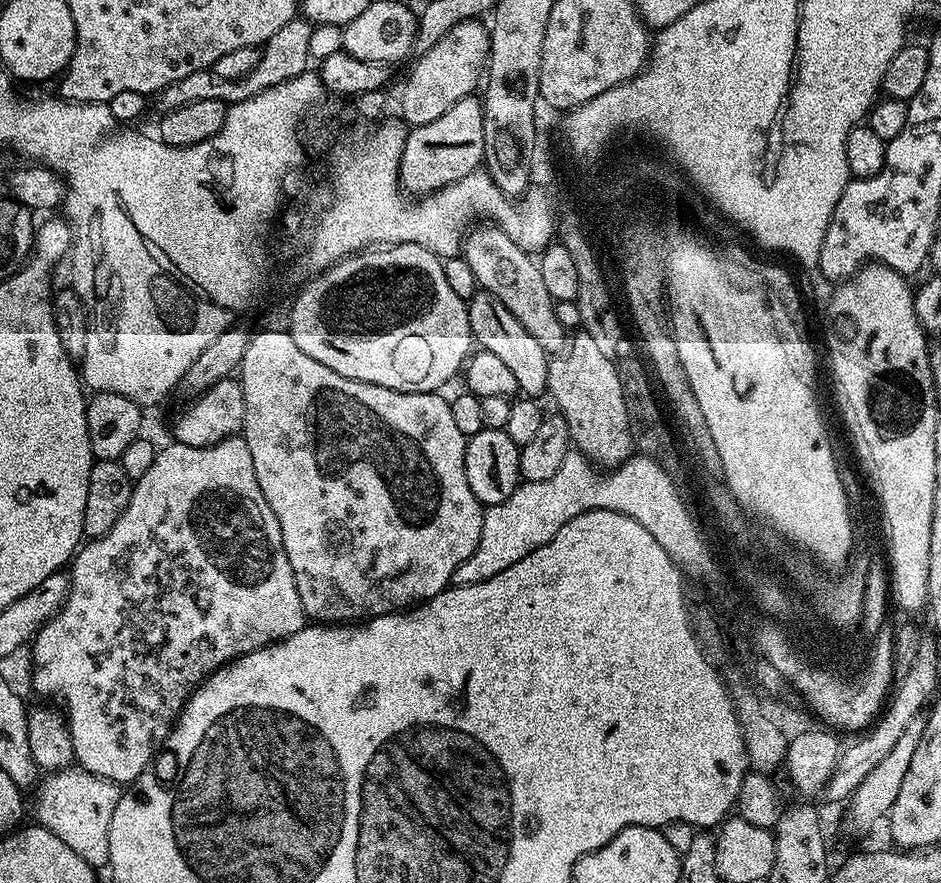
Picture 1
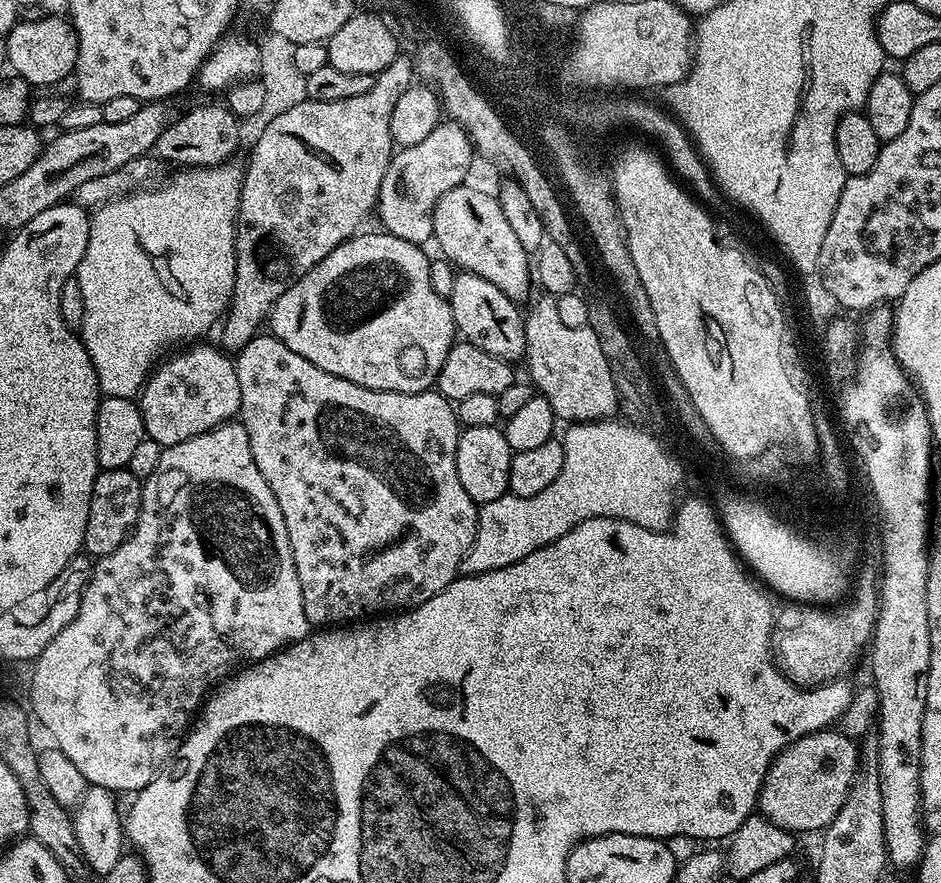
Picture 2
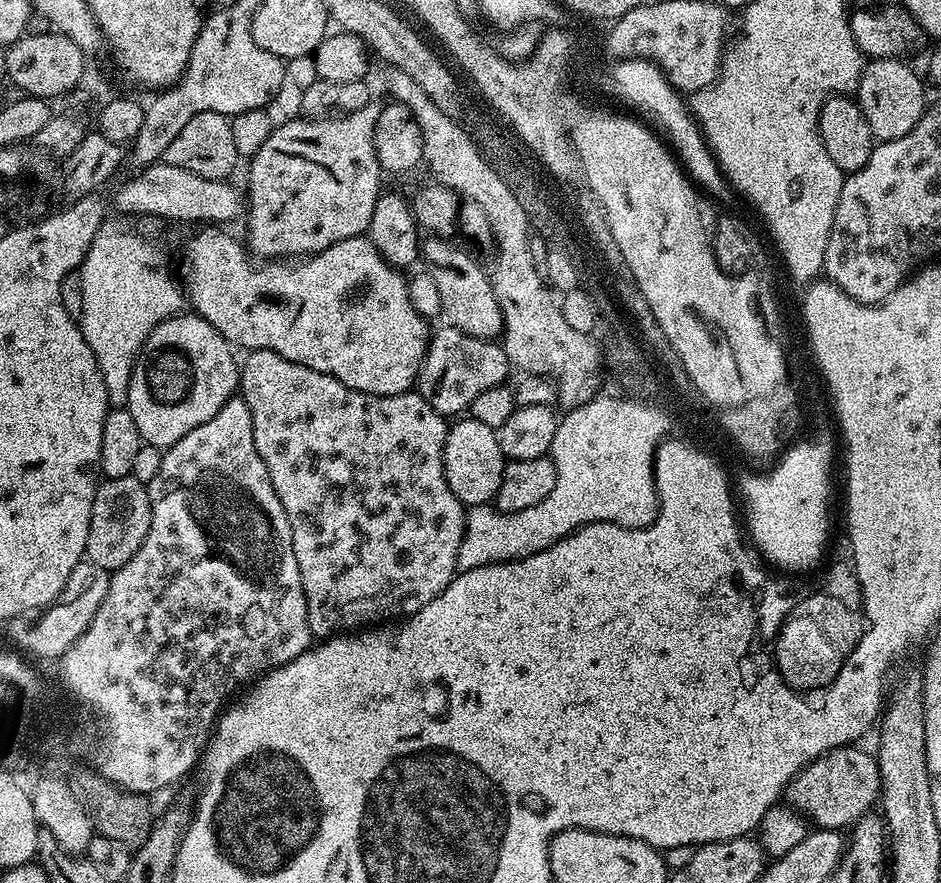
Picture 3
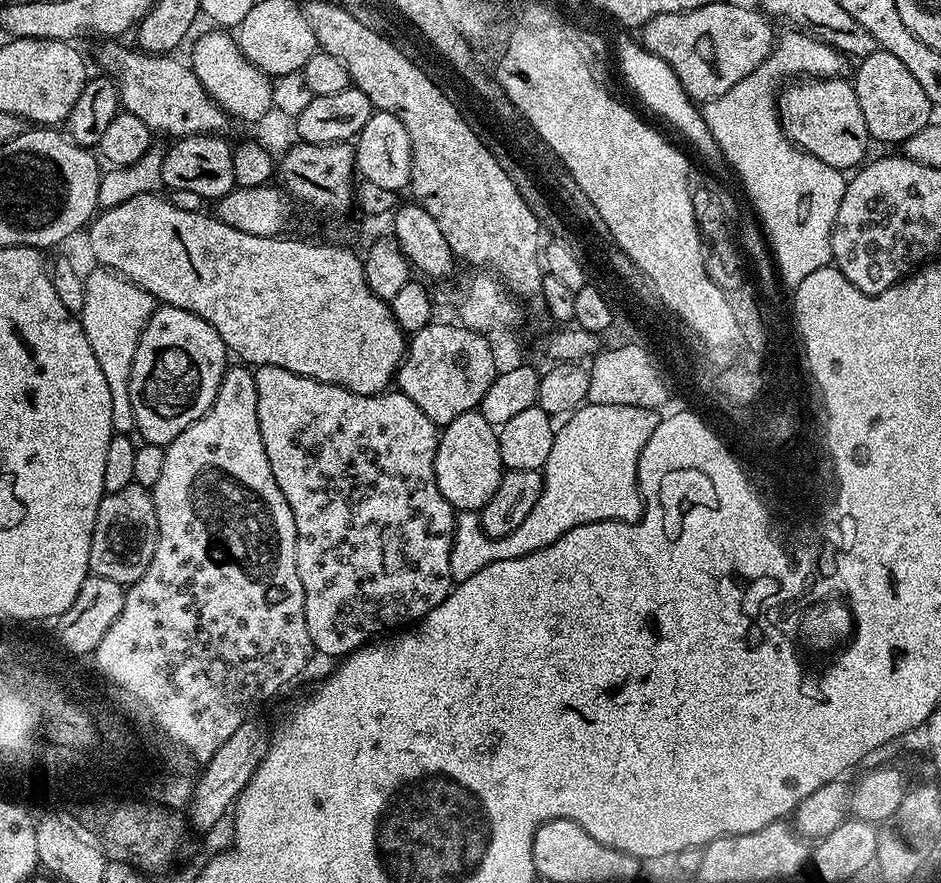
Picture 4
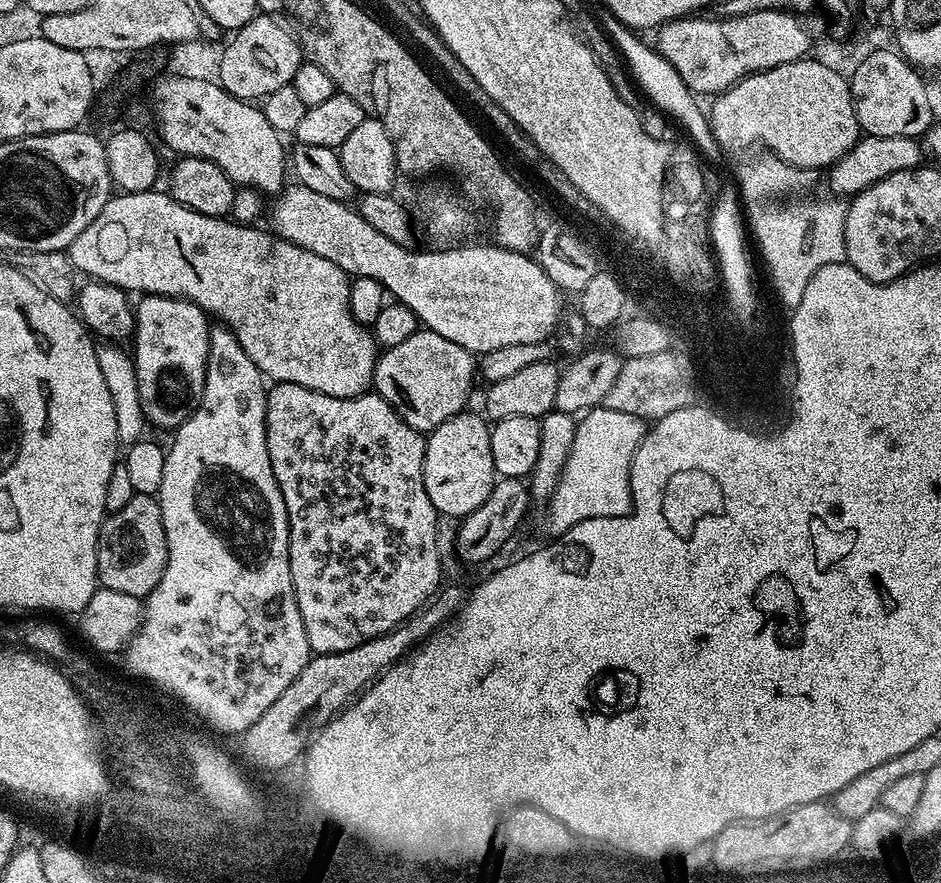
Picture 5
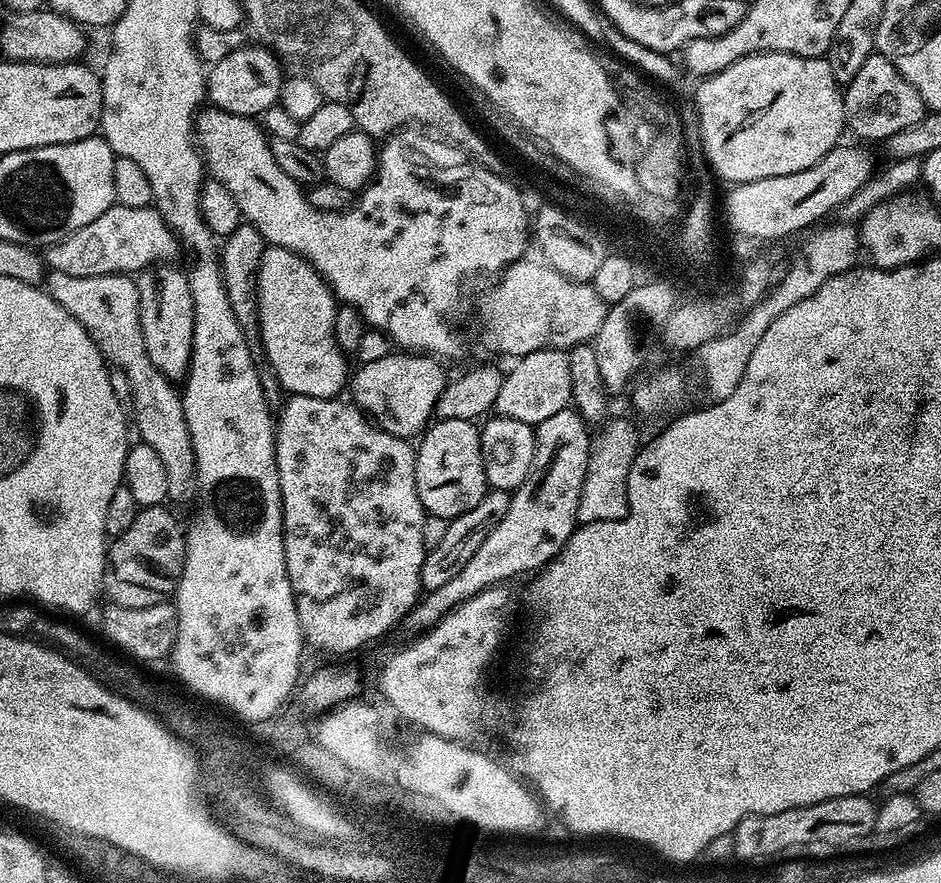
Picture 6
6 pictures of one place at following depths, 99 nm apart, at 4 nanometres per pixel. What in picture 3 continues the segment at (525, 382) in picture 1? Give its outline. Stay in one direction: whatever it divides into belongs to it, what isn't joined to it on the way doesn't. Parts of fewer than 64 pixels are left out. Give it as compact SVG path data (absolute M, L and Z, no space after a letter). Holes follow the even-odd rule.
M428 236L421 243L421 255L430 265L430 271L438 285L438 294L442 299L443 319L452 328L460 329L472 337L495 339L503 333L504 319L497 296L489 282L487 271L468 254L450 244L443 237Z

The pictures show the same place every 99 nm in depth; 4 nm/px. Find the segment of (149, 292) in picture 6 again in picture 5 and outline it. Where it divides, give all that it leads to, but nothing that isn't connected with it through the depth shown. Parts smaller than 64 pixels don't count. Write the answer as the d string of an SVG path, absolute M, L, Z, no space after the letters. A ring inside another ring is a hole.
M147 294L137 300L134 304L134 363L144 419L151 427L153 424L156 428L175 430L191 418L204 393L210 320L199 306L189 300Z

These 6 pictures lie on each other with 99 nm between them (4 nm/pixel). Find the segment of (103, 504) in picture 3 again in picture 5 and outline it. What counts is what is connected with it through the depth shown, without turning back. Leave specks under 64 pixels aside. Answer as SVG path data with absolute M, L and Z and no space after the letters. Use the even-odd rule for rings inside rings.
M134 495L126 506L122 506L122 510L107 513L100 523L96 557L99 587L118 590L118 594L147 598L162 580L168 557L159 499L156 496Z

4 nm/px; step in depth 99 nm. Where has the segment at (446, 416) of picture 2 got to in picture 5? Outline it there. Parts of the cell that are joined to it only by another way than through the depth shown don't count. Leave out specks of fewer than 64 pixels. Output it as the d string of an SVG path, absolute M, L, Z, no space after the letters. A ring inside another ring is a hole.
M273 383L267 389L268 405L266 406L266 450L270 454L270 466L274 470L274 478L282 490L282 498L286 502L286 514L288 515L288 557L290 558L290 578L294 582L294 594L298 598L298 610L302 614L302 622L306 626L306 638L310 642L313 653L317 656L334 654L335 652L349 652L365 644L367 640L373 640L379 636L385 636L390 630L394 630L403 620L408 620L413 614L419 612L425 604L435 597L441 587L440 563L442 557L438 550L438 538L436 537L436 525L438 523L438 513L434 502L430 502L430 494L426 494L426 482L424 481L424 455L426 454L425 433L414 430L406 424L399 412L394 411L390 402L386 402L381 396L375 394L365 394L354 398L330 398L330 394L318 394L314 390L306 390L306 386L297 384L277 384Z

